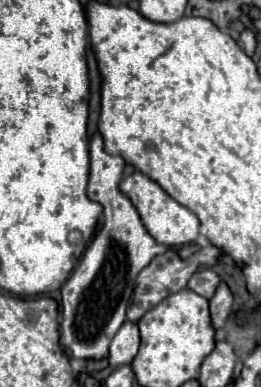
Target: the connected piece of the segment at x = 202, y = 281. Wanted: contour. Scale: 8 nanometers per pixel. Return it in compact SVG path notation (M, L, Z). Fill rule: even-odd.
M204 268L204 270L196 272L196 274L190 278L188 288L194 290L196 294L204 296L204 298L212 298L212 296L214 296L214 290L216 290L216 286L218 286L218 282L220 282L218 274L216 274L214 270L210 270L210 268Z

